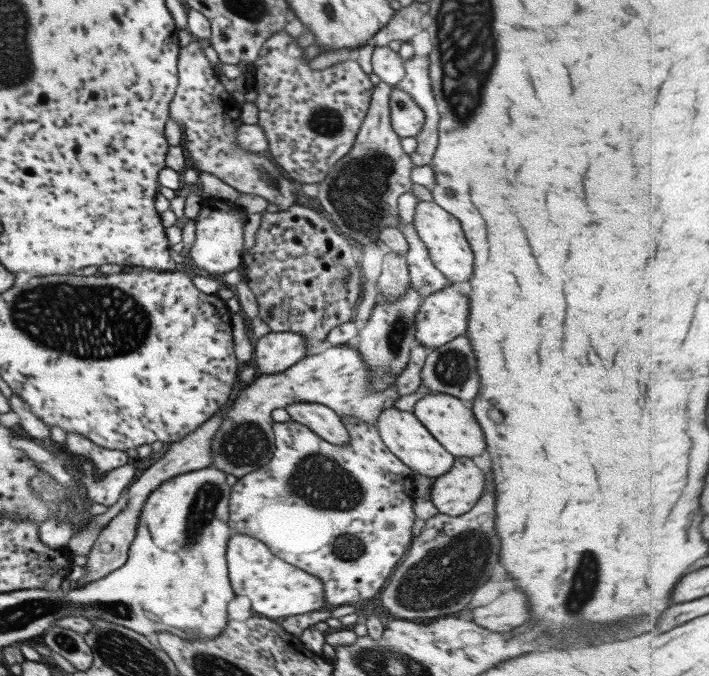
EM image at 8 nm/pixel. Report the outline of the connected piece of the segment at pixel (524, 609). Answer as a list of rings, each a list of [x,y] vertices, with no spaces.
[[[518,590],[502,593],[486,606],[472,610],[473,621],[494,632],[508,632],[525,624],[530,617],[529,598]]]

